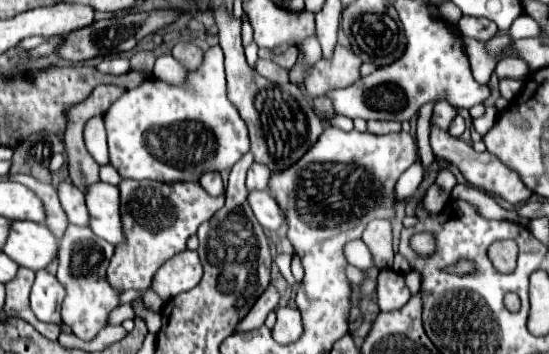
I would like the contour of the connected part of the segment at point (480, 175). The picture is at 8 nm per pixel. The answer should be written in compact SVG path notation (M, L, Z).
M431 125L431 135L429 135L429 137L431 137L433 153L435 153L437 157L445 157L445 159L449 159L453 165L457 165L457 167L461 169L461 173L465 175L465 179L467 179L471 185L475 185L475 187L479 187L479 189L485 189L485 191L489 191L489 193L493 193L493 195L505 199L505 201L511 203L511 205L519 205L519 203L523 203L523 201L527 201L527 199L531 197L533 191L529 191L527 185L523 185L521 177L519 177L511 167L507 167L505 163L501 163L499 157L495 157L493 153L487 153L487 151L485 151L485 153L477 153L471 145L467 145L465 141L461 141L461 139L457 139L457 137L451 137L447 131L439 129L437 125Z

